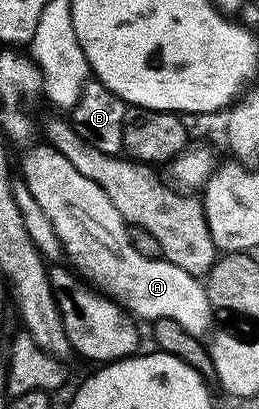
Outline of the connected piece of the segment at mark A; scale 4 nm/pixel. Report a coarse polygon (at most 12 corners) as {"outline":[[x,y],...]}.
{"outline":[[45,142],[20,179],[73,271],[199,338],[205,283],[130,244],[112,198]]}

